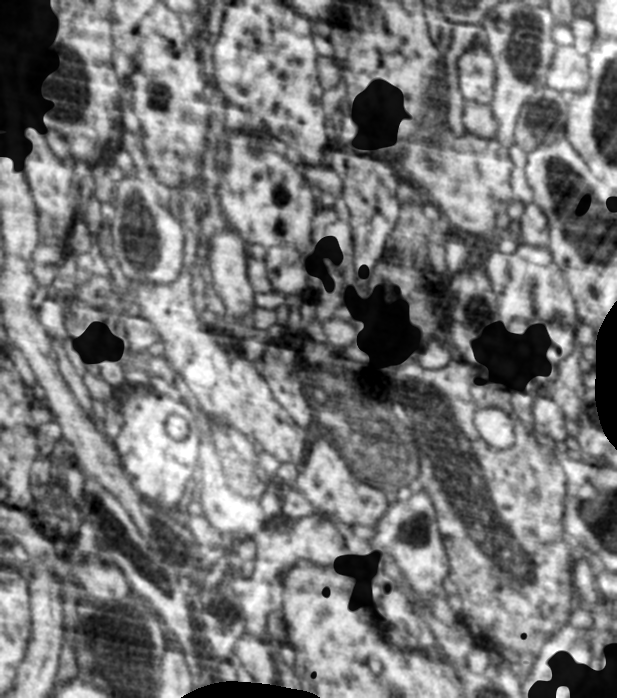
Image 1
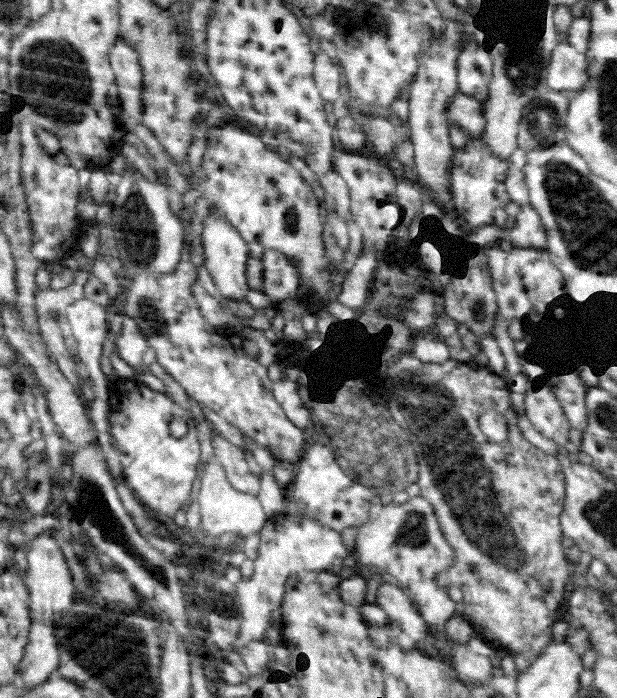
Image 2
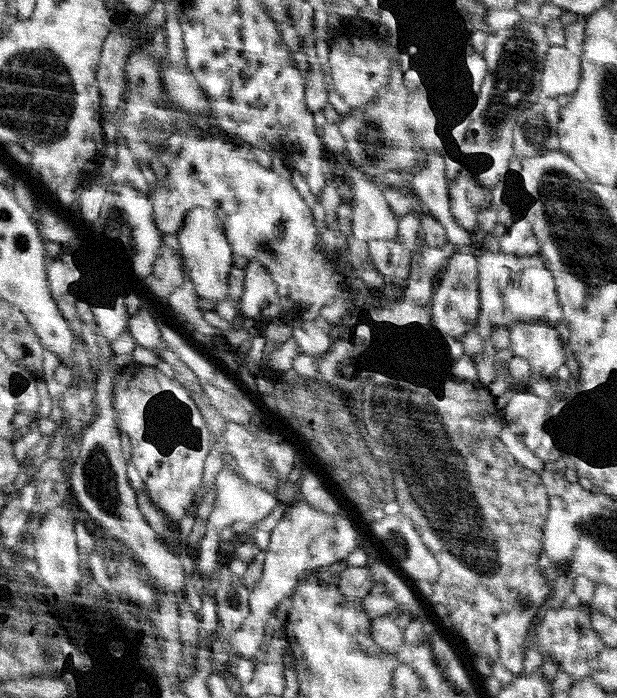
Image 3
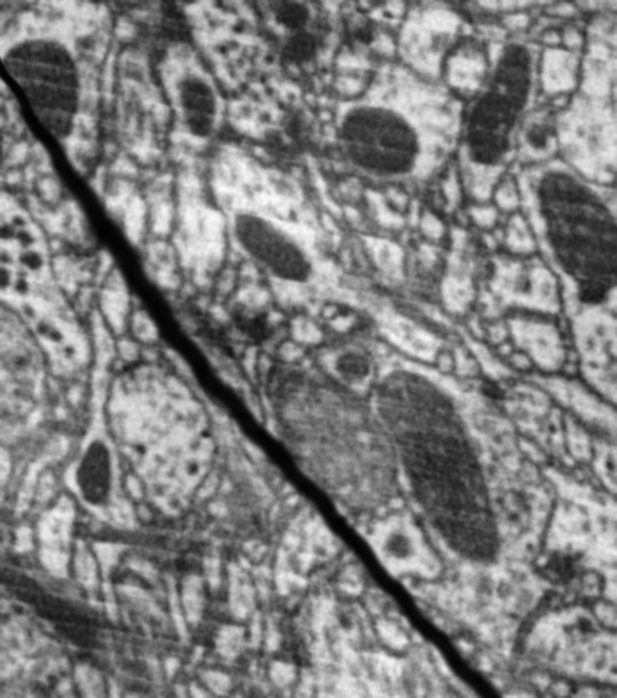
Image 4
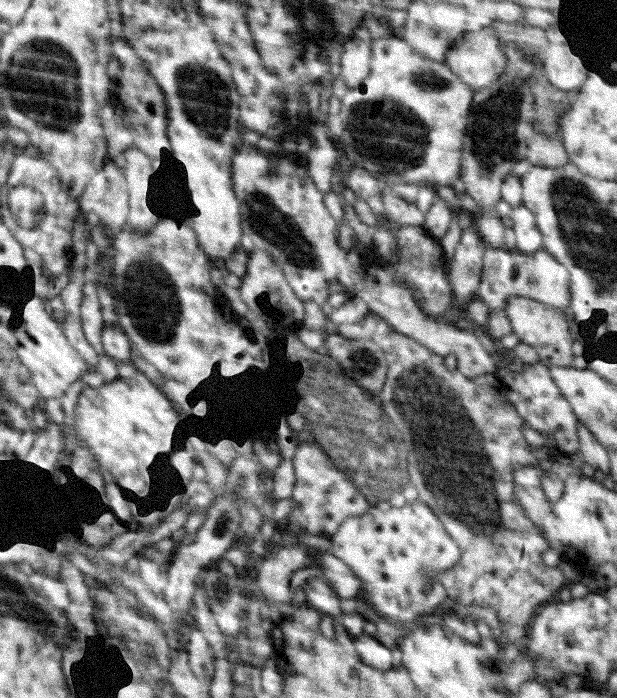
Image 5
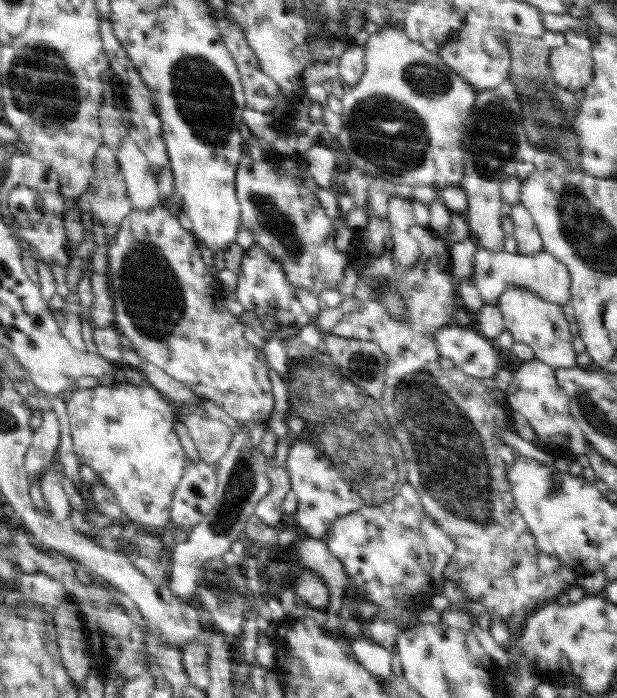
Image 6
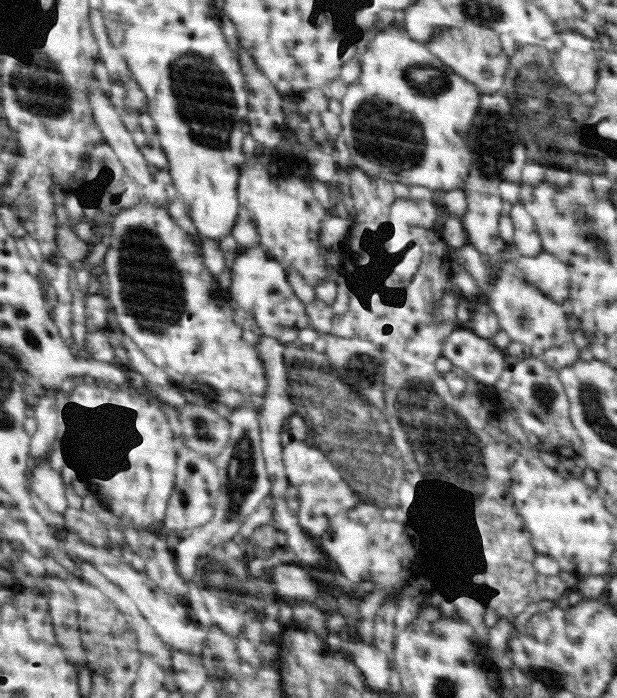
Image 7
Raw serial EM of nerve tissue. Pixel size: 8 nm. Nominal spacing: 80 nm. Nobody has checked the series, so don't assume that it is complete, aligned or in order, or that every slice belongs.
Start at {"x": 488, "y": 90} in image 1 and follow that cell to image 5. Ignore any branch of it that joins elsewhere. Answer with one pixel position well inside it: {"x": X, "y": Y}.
{"x": 477, "y": 59}

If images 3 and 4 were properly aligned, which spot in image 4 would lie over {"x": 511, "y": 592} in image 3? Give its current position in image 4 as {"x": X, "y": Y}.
{"x": 514, "y": 588}

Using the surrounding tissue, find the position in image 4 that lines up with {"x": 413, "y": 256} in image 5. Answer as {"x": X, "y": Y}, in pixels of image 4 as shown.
{"x": 404, "y": 263}

